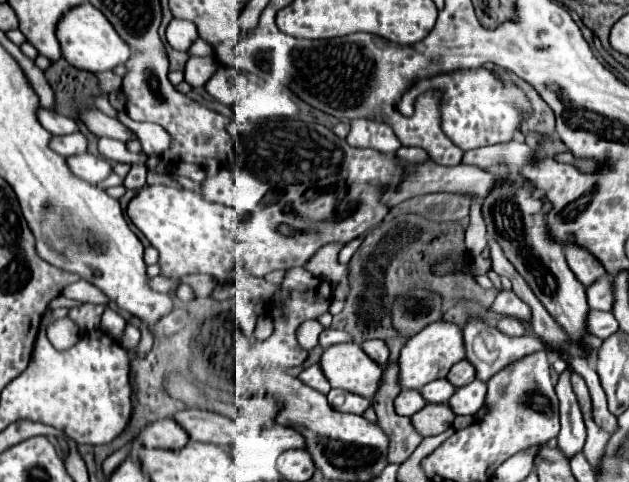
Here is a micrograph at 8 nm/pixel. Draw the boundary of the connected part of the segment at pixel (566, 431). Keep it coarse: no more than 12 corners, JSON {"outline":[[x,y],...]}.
{"outline":[[572,369],[560,373],[558,447],[568,459],[586,443],[586,427],[570,385]]}

